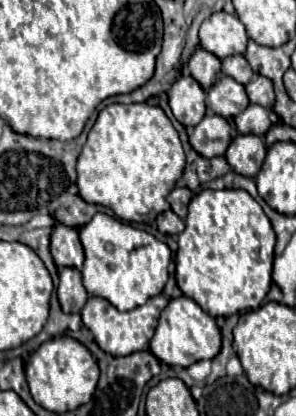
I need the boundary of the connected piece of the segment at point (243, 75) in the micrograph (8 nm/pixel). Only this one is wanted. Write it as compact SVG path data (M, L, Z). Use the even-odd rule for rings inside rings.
M230 55L230 57L222 59L222 71L226 75L230 75L232 79L240 81L242 85L246 85L254 75L254 71L248 65L248 61L244 59L244 55Z

